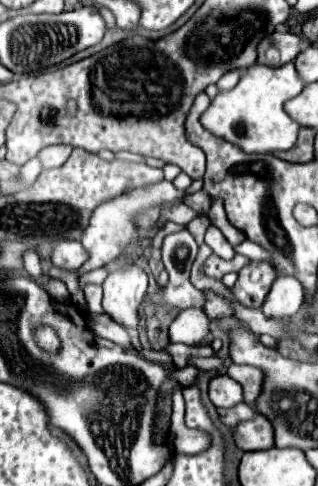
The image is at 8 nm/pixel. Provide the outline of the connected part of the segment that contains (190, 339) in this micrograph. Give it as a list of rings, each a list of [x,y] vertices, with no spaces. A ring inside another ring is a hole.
[[[184,309],[170,325],[170,341],[186,345],[202,345],[210,335],[210,319],[203,309]]]

